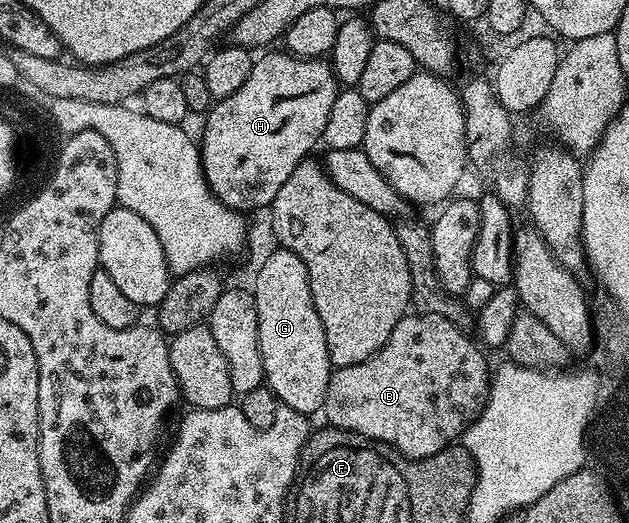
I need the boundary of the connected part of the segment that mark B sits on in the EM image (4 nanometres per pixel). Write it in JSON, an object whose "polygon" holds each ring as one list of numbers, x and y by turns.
{"polygon":[[407,313,403,319,396,321,396,329,392,329,388,341,384,341,382,348,372,357,368,357,356,365,348,365,347,367,331,370,330,380,328,381,328,393,324,397,324,405,322,406,324,416,326,415,325,422,329,426,339,427,340,429,351,431,357,435,363,435,369,439,387,443,390,447,396,448,401,455,406,455,410,459,432,457,432,453,440,453,445,447,451,446,461,436,462,432,478,418,480,412,482,412,482,406,486,403,486,398,490,396,490,381,492,378,491,368,486,368,486,359,482,356,483,348,473,338,470,340,463,328,457,327,452,321,445,319,443,315,433,313,421,314,414,315,414,313]]}

